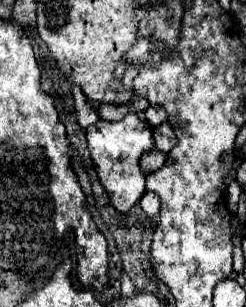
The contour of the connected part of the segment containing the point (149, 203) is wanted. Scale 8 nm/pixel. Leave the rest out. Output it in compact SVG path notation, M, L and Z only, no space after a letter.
M145 191L144 197L142 197L142 201L140 201L140 205L142 205L144 213L146 213L150 219L158 217L158 213L160 213L161 208L161 202L159 196L154 192Z

